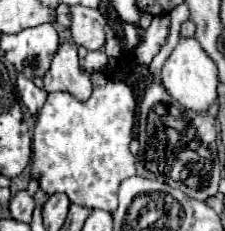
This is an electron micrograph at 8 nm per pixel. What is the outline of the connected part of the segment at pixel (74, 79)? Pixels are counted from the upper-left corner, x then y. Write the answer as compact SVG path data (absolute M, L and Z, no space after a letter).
M62 43L58 53L52 59L50 71L44 77L44 91L66 91L74 95L78 101L86 101L92 91L90 75L80 71L76 47L70 43Z

